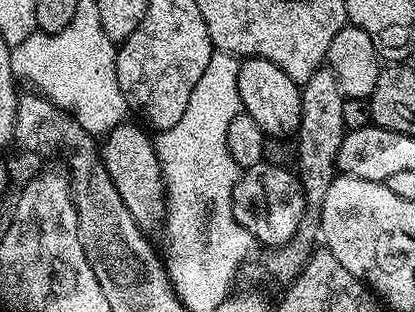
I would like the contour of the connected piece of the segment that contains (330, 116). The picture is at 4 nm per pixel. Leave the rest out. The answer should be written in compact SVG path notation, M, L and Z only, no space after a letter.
M323 68L315 72L308 81L301 83L302 115L300 116L300 128L296 135L298 143L298 161L296 173L299 182L302 183L302 191L306 194L305 224L298 229L298 234L287 246L279 246L273 251L270 258L270 270L283 284L289 283L302 266L309 260L316 249L315 227L320 222L320 211L324 204L324 195L328 192L328 184L336 177L338 164L338 149L348 131L344 128L344 116L342 104L344 95L338 86L336 76L329 68Z

